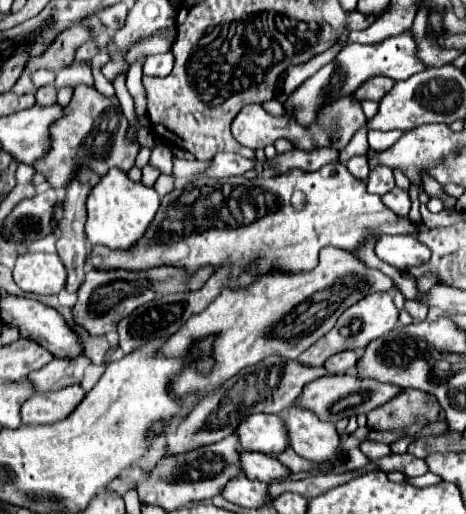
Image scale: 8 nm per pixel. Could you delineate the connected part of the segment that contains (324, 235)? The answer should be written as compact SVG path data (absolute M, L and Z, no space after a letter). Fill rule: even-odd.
M331 164L331 166L323 166L321 170L317 172L301 172L299 168L293 168L285 174L279 174L277 178L271 178L271 180L263 180L263 178L255 178L255 180L249 180L245 176L237 176L237 178L223 178L221 182L217 182L215 178L197 178L193 182L185 182L185 184L179 184L173 192L169 192L167 196L161 198L161 206L159 206L159 212L155 214L153 218L153 226L149 226L149 230L143 234L141 242L137 242L137 246L133 246L133 250L105 250L105 246L93 246L91 254L87 256L87 268L97 268L97 270L149 270L153 266L177 266L177 268L183 268L187 272L187 276L193 276L199 268L203 266L213 266L215 270L221 270L223 266L231 266L231 272L229 272L229 280L227 280L227 288L247 288L251 286L259 276L267 274L267 272L309 272L317 266L317 254L323 246L335 246L335 248L341 248L341 250L357 250L367 238L379 238L379 236L393 236L397 234L419 234L419 228L415 222L409 220L409 216L399 217L395 212L391 212L383 202L381 202L381 196L373 196L365 190L365 182L353 178L349 174L349 170L343 166L343 164ZM299 190L305 194L305 208L303 210L295 210L291 206L291 194ZM93 258L99 258L99 264L93 264Z

